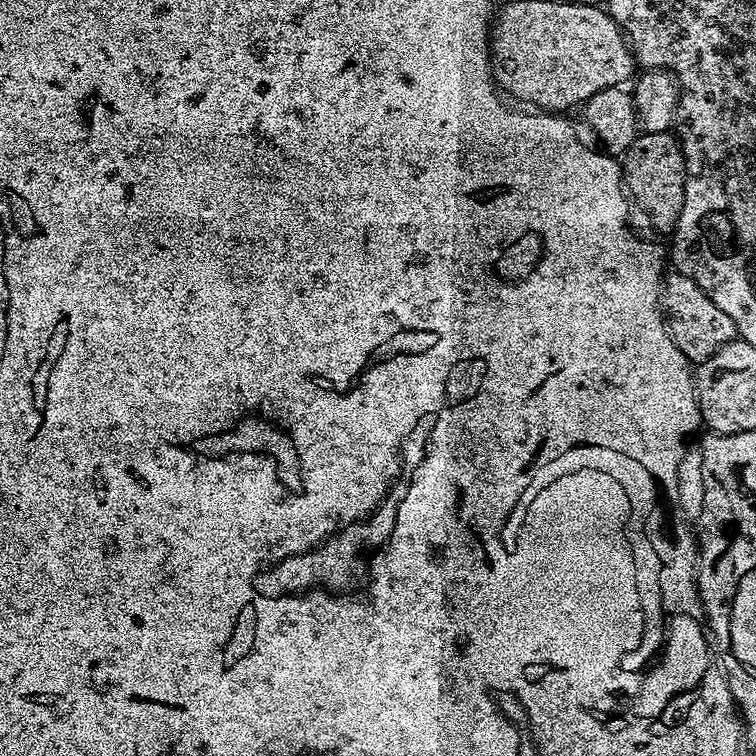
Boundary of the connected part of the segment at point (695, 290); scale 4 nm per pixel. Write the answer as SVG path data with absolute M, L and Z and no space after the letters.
M672 270L667 273L660 293L660 306L674 346L686 354L693 366L706 362L706 358L722 350L722 346L737 339L736 327L734 322L730 322L729 316L720 307L714 306L704 291L681 272Z

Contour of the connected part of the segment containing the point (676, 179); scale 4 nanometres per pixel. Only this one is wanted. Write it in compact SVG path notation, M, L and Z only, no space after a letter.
M641 131L634 143L622 153L622 179L629 197L644 207L649 222L658 231L665 234L676 231L682 202L686 202L688 167L679 139L671 131Z

